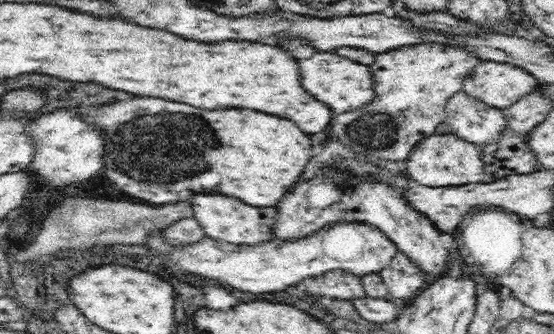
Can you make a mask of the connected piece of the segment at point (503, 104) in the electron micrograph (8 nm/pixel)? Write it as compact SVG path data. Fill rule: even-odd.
M478 62L474 66L478 78L466 78L462 90L484 104L496 108L506 108L520 100L522 96L536 90L538 80L534 74L524 72L522 65L512 62Z

